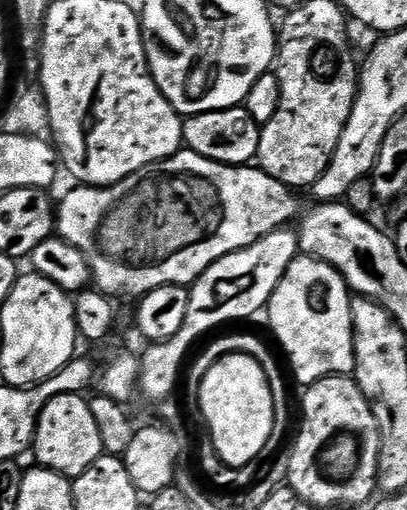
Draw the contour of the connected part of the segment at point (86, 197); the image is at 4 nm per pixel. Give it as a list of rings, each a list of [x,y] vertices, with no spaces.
[[[181,150],[170,158],[161,160],[160,163],[145,168],[142,172],[135,172],[130,178],[112,185],[110,188],[89,188],[87,186],[72,186],[64,197],[59,197],[56,210],[56,232],[59,239],[70,242],[79,250],[92,271],[92,279],[95,287],[103,292],[105,296],[119,298],[119,296],[135,296],[141,298],[148,292],[158,290],[167,284],[182,284],[191,286],[196,279],[209,268],[218,258],[226,258],[226,254],[234,254],[254,242],[258,242],[266,234],[275,232],[276,229],[291,225],[292,219],[300,212],[300,204],[295,200],[293,189],[286,187],[282,182],[270,178],[258,166],[237,166],[235,164],[223,164],[214,162],[210,158],[202,158],[202,154]]]

